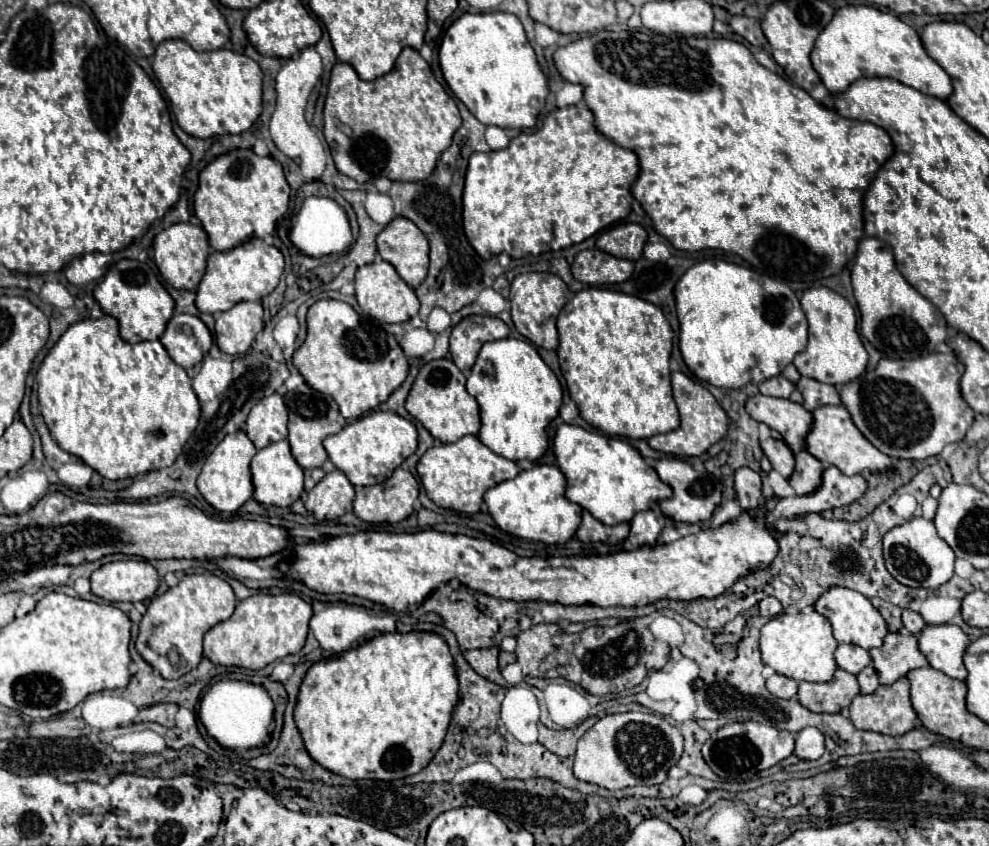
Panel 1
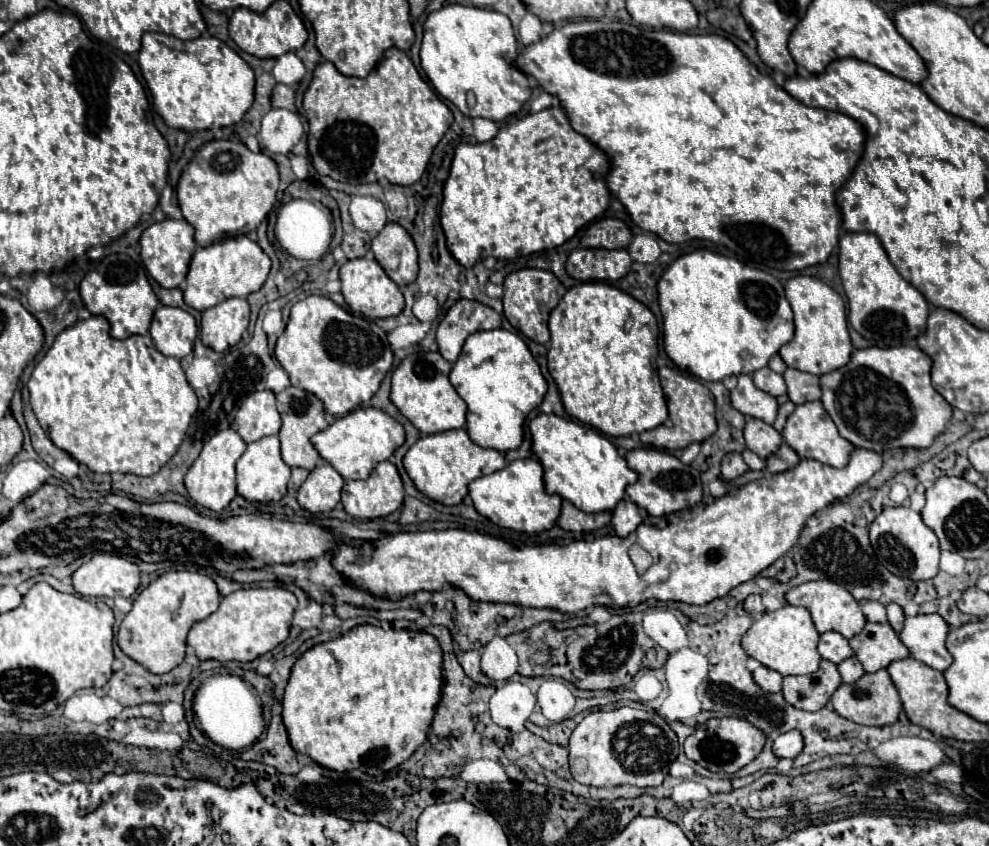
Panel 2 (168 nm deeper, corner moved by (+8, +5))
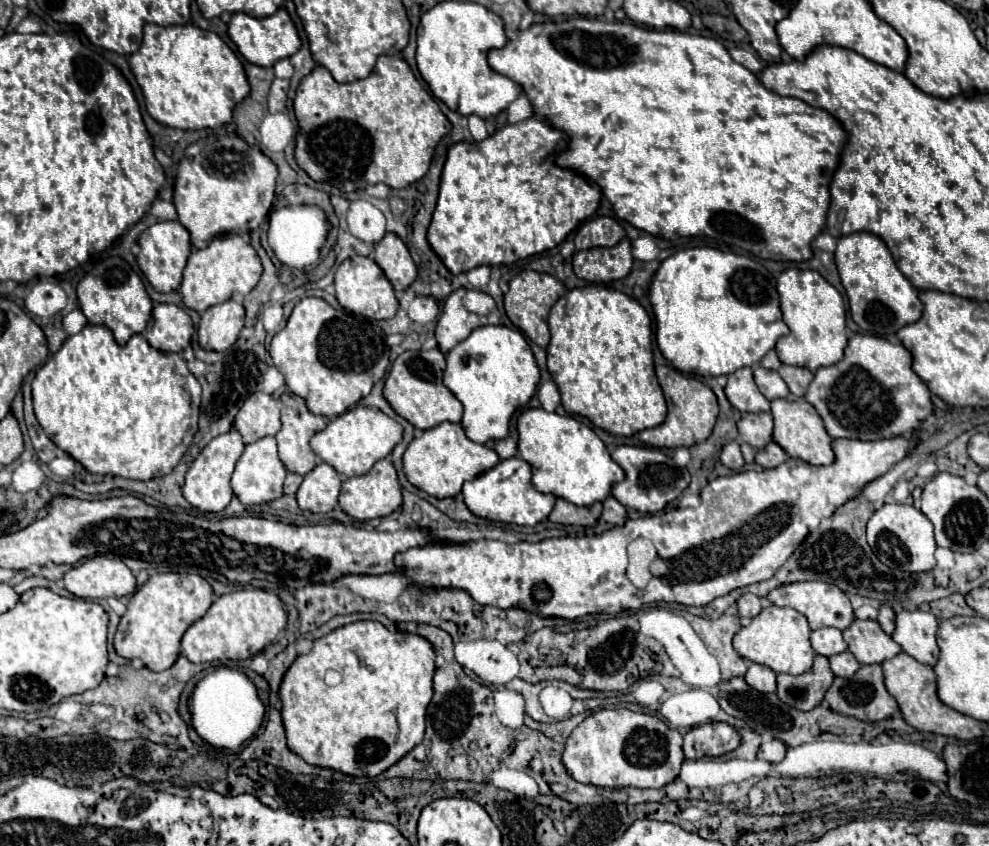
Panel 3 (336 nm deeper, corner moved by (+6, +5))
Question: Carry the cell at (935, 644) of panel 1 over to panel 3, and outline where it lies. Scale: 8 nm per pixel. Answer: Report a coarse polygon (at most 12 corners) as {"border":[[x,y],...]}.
{"border":[[896,614],[892,640],[918,662],[938,658],[934,614]]}

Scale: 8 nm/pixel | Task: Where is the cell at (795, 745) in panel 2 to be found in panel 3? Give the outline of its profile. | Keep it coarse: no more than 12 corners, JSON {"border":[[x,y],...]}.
{"border":[[780,740],[762,742],[758,758],[778,764],[786,744]]}

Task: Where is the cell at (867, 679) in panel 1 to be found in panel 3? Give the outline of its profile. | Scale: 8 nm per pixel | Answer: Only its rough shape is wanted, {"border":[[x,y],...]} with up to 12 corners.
{"border":[[850,652],[830,656],[834,676],[852,676],[860,668]]}

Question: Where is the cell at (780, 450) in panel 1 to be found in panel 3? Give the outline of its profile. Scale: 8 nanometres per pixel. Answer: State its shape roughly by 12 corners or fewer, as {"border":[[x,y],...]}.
{"border":[[744,414],[738,436],[754,450],[772,440],[772,414]]}

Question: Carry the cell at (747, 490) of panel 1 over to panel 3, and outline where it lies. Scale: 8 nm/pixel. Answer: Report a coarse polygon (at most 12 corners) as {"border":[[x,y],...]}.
{"border":[[728,442],[720,462],[734,472],[744,468],[738,442]]}

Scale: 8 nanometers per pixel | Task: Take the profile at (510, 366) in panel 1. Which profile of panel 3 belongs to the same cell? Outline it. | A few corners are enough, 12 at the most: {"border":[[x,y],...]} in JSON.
{"border":[[480,326],[444,386],[478,444],[508,434],[540,382],[520,330]]}

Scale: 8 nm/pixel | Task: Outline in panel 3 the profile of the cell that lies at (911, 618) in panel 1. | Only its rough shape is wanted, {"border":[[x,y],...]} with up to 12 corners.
{"border":[[886,604],[878,610],[878,624],[886,634],[894,632],[894,610]]}

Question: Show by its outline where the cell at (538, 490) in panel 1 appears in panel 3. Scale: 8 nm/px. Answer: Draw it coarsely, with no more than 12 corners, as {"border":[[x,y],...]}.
{"border":[[512,456],[464,482],[478,518],[534,526],[556,496],[532,486]]}

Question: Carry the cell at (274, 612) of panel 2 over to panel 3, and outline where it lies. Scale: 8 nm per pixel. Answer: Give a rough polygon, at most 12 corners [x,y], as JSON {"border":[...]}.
{"border":[[274,592],[218,596],[182,636],[190,662],[246,660],[274,642]]}

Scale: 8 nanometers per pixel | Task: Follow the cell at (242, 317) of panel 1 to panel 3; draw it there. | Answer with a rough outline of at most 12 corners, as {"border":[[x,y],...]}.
{"border":[[228,300],[202,312],[198,344],[228,350],[244,326],[244,306]]}

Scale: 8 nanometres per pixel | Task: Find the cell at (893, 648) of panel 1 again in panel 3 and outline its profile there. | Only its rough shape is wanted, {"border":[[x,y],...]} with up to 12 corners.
{"border":[[854,620],[842,634],[860,664],[902,652],[876,620]]}

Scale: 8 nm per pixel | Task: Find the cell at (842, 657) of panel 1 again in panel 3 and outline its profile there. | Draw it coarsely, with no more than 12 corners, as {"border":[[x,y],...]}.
{"border":[[818,628],[810,634],[816,654],[834,656],[846,650],[838,628]]}

